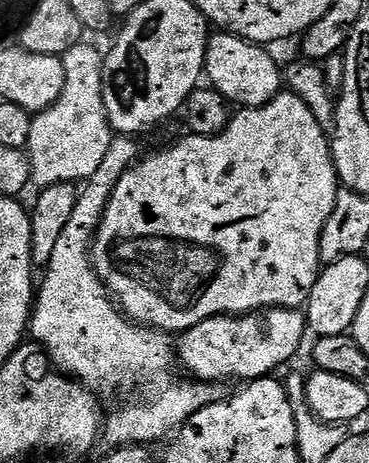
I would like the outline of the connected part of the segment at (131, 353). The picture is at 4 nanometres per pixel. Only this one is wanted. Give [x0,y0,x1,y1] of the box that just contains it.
[30,135,222,447]

